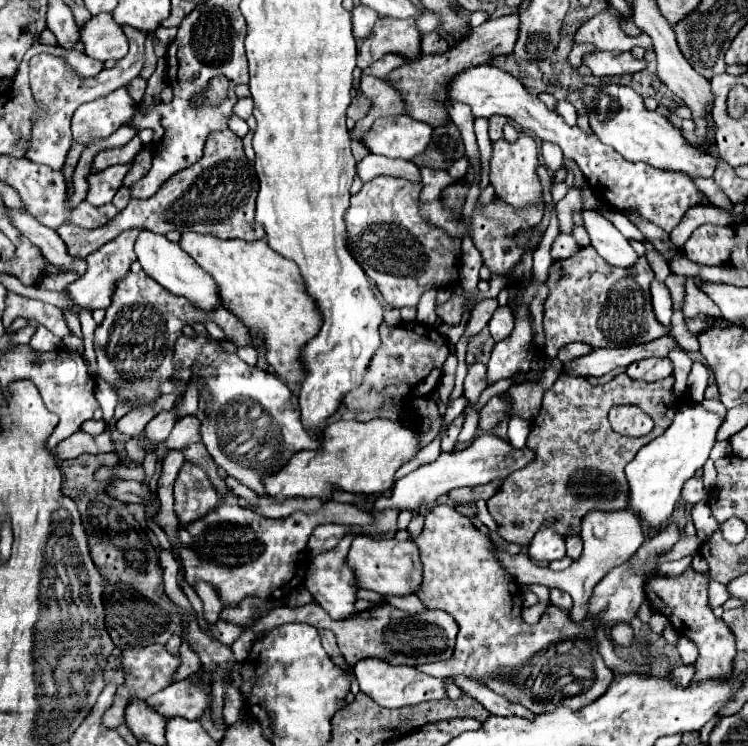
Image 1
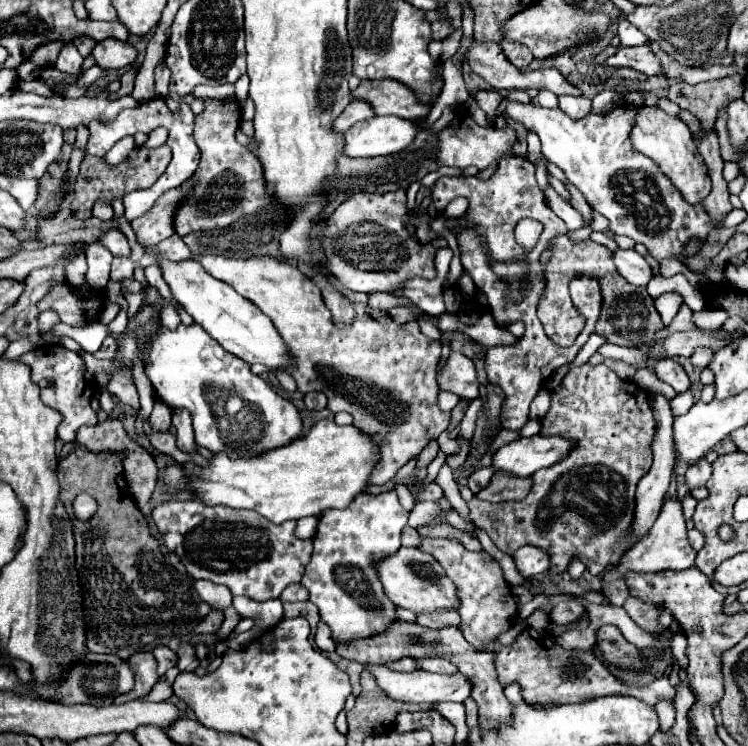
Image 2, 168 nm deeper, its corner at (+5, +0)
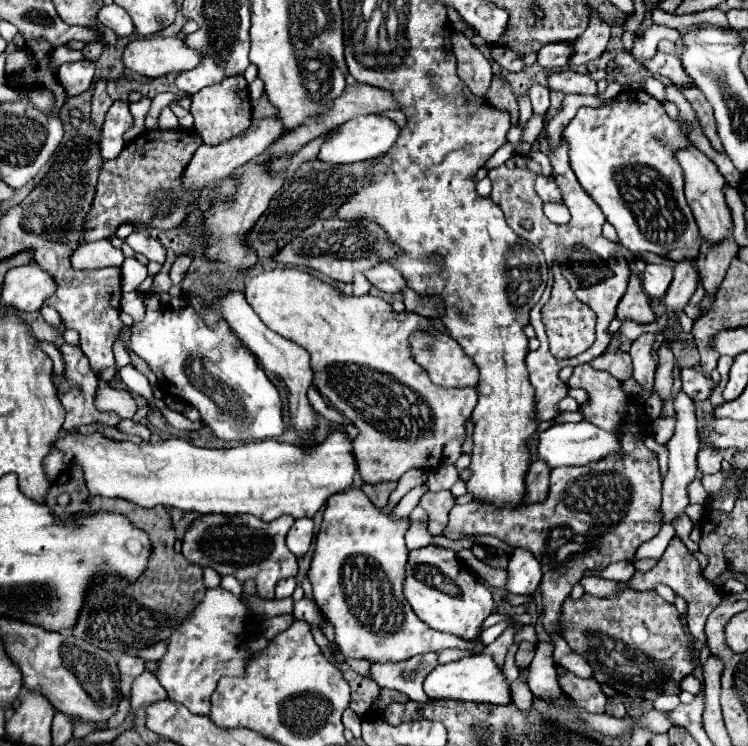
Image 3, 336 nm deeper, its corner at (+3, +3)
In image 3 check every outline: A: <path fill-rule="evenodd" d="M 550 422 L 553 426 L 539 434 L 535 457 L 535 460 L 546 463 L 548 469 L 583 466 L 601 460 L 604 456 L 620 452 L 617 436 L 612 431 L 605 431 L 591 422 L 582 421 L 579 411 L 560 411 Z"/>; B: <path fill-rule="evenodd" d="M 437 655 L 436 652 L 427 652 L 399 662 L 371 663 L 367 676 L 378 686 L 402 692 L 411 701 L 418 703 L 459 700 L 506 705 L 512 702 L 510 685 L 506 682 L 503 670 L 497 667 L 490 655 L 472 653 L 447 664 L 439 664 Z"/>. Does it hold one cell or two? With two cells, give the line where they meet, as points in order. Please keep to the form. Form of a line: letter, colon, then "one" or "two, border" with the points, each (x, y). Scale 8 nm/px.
A: two, border (581, 421), (555, 423), (553, 425)
B: two, border (439, 664), (424, 677), (421, 684), (422, 690), (430, 699)

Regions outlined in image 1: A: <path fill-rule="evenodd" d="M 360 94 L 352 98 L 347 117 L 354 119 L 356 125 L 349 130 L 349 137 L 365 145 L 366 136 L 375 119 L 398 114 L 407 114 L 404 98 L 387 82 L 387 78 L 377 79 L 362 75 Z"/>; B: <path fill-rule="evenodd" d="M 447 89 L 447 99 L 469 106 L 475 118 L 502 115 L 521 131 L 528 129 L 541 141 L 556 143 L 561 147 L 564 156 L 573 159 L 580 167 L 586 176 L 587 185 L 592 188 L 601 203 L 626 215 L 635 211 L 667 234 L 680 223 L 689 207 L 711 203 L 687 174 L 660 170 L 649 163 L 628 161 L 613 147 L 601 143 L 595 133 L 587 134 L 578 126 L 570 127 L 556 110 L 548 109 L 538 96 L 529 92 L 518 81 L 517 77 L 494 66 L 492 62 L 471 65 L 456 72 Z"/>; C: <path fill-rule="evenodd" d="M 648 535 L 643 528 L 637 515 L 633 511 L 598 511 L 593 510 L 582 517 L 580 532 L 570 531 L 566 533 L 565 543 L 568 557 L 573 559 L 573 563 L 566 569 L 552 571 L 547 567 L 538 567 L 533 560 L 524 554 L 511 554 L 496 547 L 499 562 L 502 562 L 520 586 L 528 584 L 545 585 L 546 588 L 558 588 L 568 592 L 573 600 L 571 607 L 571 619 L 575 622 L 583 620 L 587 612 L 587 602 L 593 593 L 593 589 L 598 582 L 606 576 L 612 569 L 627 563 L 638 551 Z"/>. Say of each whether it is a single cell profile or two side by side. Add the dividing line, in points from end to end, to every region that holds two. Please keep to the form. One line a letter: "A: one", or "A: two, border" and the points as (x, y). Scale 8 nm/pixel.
A: two, border (360, 94), (369, 102), (369, 107), (365, 114), (355, 121)
B: one
C: two, border (579, 533), (582, 541), (582, 550), (573, 560)

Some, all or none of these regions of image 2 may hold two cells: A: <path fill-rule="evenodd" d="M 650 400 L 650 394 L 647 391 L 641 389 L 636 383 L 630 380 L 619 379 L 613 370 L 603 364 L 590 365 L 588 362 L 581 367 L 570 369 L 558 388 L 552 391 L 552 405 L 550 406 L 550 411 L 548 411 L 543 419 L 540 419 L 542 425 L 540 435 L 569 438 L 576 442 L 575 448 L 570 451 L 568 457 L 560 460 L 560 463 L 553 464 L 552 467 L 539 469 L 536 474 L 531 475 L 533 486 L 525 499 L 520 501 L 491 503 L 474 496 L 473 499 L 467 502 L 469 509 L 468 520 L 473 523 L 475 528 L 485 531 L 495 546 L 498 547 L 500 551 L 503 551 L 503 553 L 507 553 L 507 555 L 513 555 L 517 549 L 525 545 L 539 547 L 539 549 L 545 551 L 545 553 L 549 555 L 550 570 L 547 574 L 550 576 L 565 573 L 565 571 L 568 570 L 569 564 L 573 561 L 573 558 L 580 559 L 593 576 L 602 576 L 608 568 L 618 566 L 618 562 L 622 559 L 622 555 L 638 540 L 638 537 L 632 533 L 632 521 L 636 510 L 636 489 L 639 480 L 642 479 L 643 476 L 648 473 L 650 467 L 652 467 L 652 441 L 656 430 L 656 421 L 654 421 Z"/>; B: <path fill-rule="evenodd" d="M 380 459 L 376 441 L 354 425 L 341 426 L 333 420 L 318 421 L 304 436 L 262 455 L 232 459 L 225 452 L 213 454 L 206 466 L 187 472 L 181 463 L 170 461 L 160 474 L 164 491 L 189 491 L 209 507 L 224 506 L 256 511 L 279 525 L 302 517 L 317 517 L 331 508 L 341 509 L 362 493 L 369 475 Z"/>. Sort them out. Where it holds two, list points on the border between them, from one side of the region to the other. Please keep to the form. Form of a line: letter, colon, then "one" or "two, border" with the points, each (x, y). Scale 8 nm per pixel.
A: one
B: one

